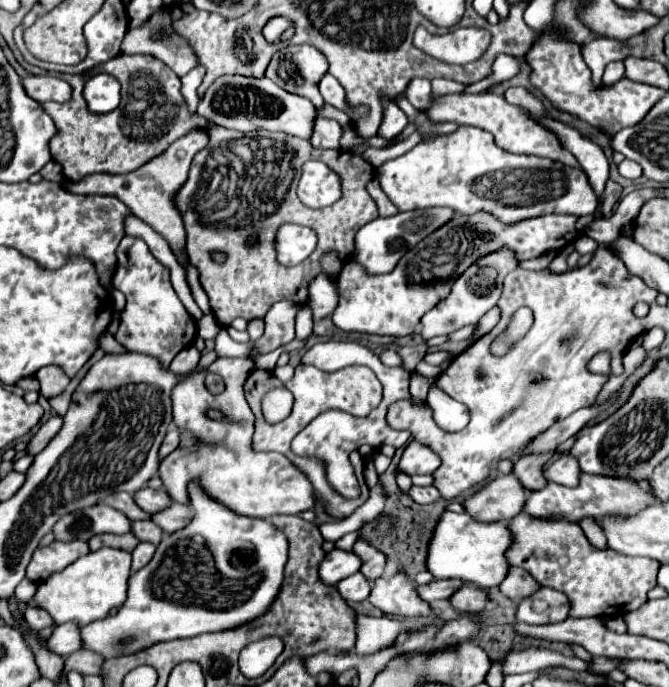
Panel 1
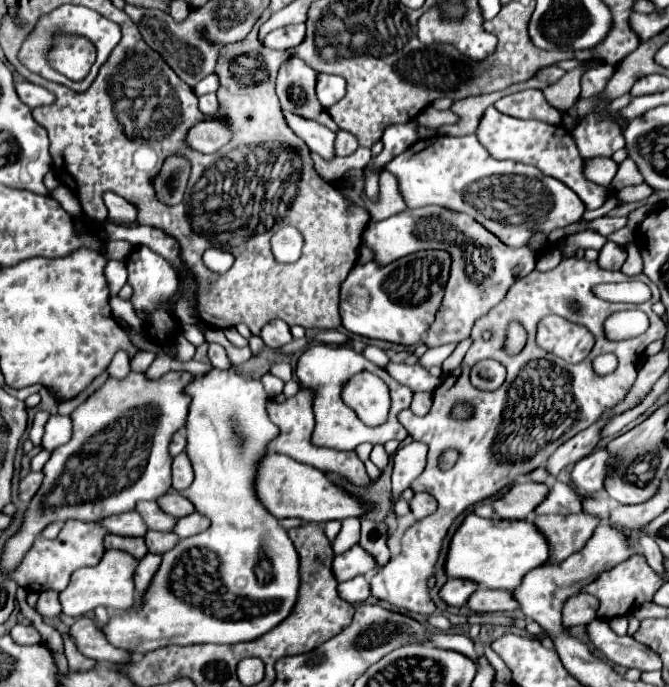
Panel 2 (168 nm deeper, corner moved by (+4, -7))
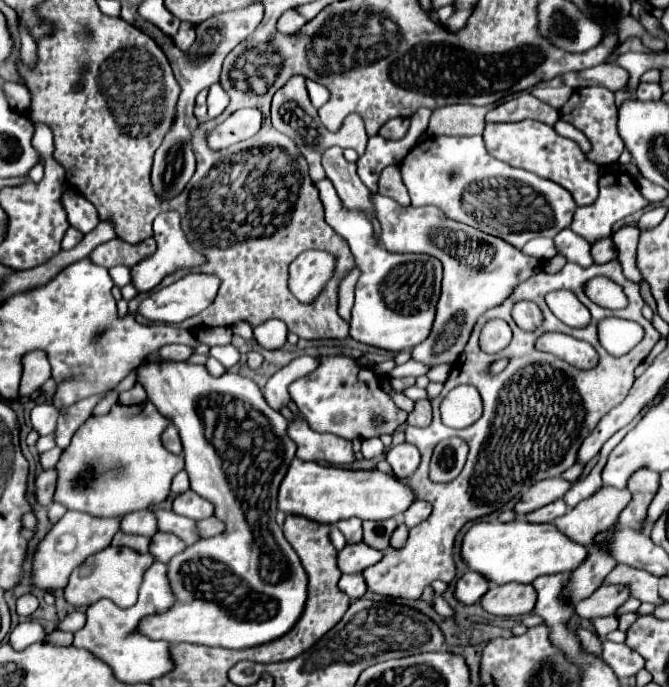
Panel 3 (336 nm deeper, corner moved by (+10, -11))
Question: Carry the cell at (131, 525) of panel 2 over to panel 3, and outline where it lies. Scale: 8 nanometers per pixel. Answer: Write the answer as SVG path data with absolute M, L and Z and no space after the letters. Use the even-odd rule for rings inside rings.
M144 509L144 511L134 511L124 515L122 519L122 529L124 533L134 533L134 535L148 535L152 537L158 531L158 521L154 511Z

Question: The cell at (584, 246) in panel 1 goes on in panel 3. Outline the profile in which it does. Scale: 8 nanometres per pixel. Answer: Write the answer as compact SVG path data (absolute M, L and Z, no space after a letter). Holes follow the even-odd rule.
M564 229L554 238L554 243L558 247L558 253L566 255L568 261L574 261L582 267L590 267L594 263L592 255L590 255L590 243L586 239L582 239L580 235L576 235L574 231Z

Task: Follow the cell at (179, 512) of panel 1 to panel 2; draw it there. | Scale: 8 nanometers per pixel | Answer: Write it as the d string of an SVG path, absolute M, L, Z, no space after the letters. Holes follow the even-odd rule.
M192 513L192 515L186 515L186 517L180 517L174 525L174 533L184 539L184 537L190 537L190 535L196 535L200 531L204 531L208 527L208 519L204 515L198 515L198 513Z

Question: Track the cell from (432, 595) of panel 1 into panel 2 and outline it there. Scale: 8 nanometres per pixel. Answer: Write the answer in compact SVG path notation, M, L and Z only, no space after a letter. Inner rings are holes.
M448 579L442 589L440 589L440 599L446 603L446 605L452 605L452 607L462 607L470 593L476 591L476 583L470 583L468 579Z

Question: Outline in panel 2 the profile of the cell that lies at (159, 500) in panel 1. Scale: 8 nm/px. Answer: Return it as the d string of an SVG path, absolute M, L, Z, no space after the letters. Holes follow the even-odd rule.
M162 495L162 497L158 497L158 507L166 513L166 515L172 515L172 517L182 517L182 515L188 515L188 513L194 513L194 505L188 501L188 499L184 499L184 497L180 497L180 495Z

